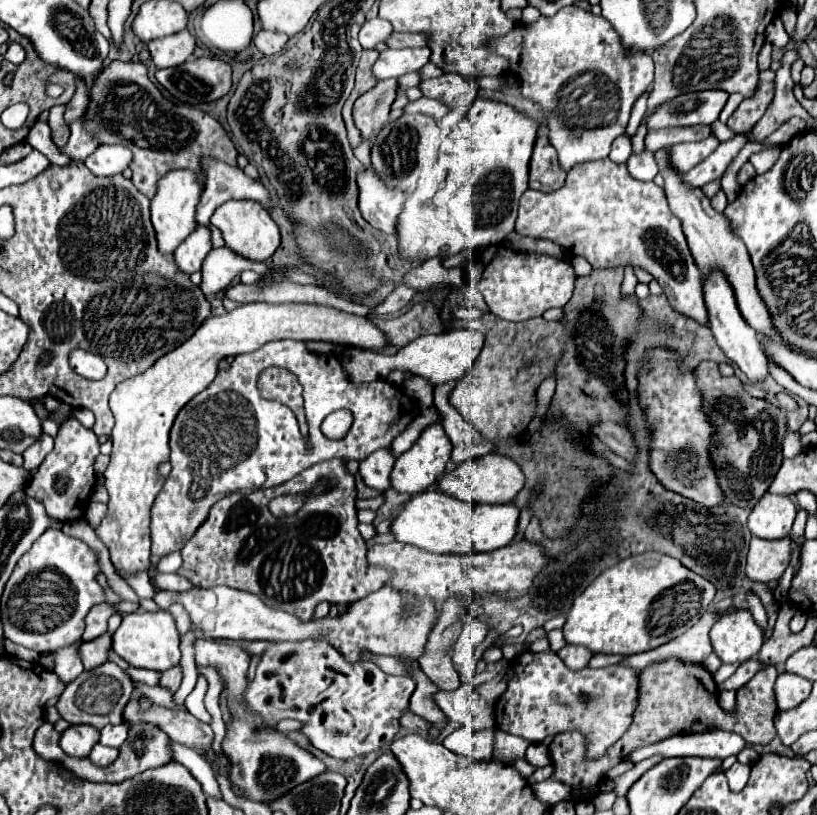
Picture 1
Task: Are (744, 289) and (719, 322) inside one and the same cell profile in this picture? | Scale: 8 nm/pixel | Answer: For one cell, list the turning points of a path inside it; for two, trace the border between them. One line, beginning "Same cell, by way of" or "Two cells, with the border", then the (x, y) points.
Two cells, with the border (703, 277), (716, 272), (722, 273), (722, 276), (733, 288), (738, 312), (741, 312), (741, 317), (761, 337)

